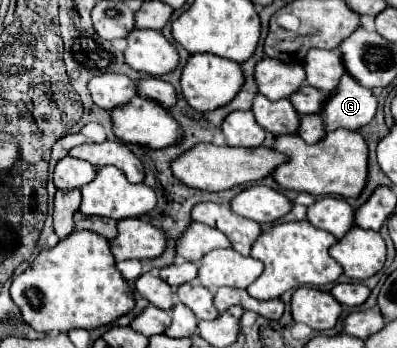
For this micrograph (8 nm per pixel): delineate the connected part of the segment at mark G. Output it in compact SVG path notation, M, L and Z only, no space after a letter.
M345 73L337 85L337 89L327 97L325 105L321 107L319 115L325 123L325 131L335 129L349 129L357 131L359 127L367 125L377 109L377 97L357 85L349 73Z

